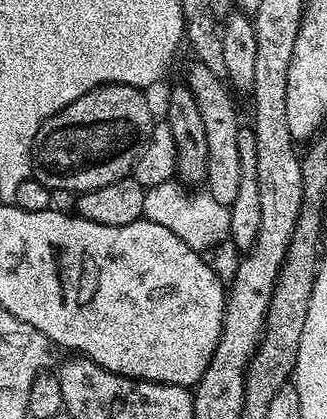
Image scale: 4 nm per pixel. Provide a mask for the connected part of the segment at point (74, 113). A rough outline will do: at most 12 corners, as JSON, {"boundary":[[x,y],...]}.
{"boundary":[[104,83],[45,120],[34,182],[82,193],[128,178],[157,122]]}

